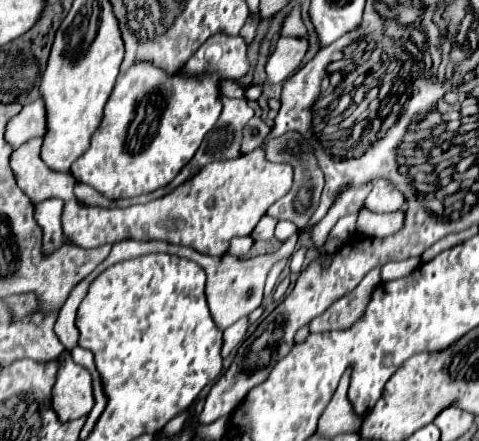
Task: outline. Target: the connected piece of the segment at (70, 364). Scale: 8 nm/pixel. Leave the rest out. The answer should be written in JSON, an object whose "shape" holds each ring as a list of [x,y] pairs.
{"shape":[[[70,353],[60,355],[58,379],[52,391],[52,407],[62,423],[86,417],[92,411],[94,397],[90,387],[90,373],[76,365]]]}

